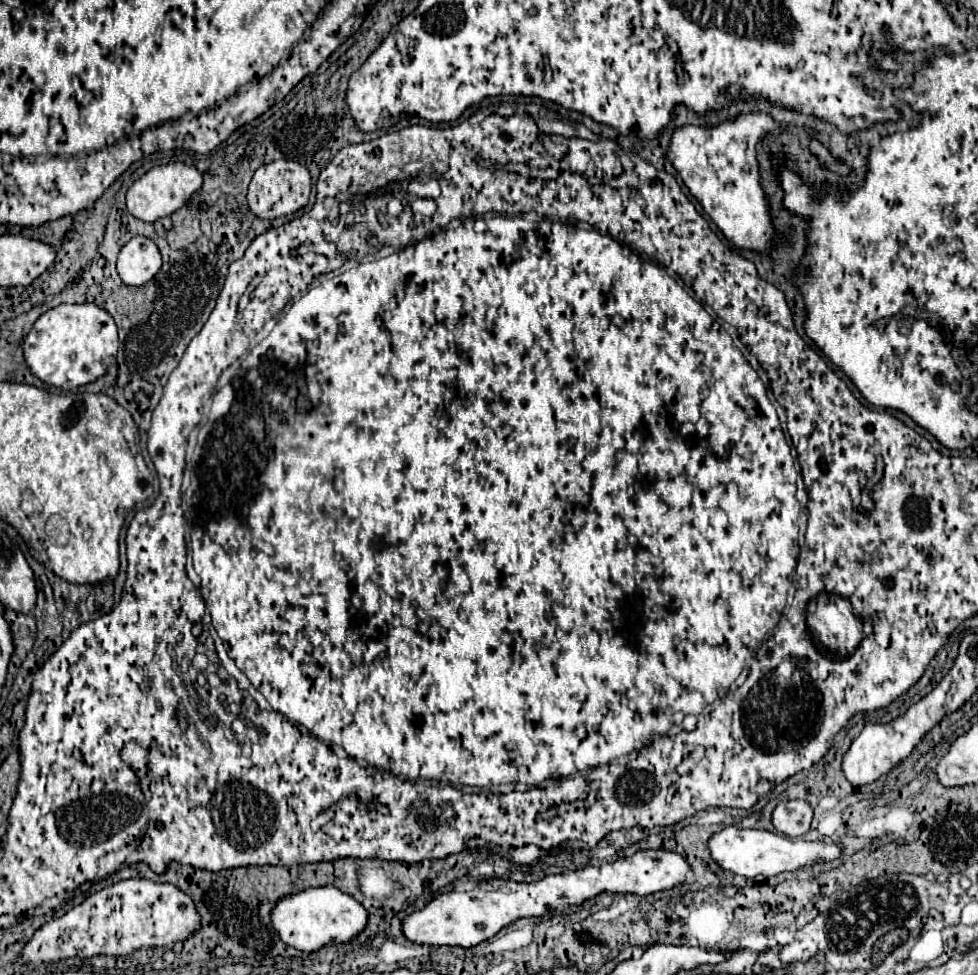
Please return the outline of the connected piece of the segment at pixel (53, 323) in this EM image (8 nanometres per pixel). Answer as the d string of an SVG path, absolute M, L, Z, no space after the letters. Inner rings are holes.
M93 303L57 305L43 313L23 341L23 355L29 371L43 383L73 391L97 381L115 363L117 325L113 317Z

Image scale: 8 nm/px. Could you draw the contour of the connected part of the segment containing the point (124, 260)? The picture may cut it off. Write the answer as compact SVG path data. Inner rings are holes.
M133 237L119 253L117 273L125 285L141 287L161 269L157 245L147 237Z

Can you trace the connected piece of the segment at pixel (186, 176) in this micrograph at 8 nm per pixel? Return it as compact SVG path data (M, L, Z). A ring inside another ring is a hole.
M169 163L169 165L153 167L129 187L127 211L145 223L153 223L161 217L175 213L179 207L183 207L189 201L189 197L201 189L201 183L203 183L201 173L195 167L189 167L185 163Z

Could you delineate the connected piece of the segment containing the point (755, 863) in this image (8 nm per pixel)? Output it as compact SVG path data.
M725 827L723 831L715 833L707 841L711 859L725 871L743 875L747 879L755 879L759 875L773 877L785 871L795 871L803 865L815 863L815 861L831 861L839 857L841 845L827 843L827 841L799 841L789 839L777 833L769 831L757 831L757 829L739 829L739 827Z

